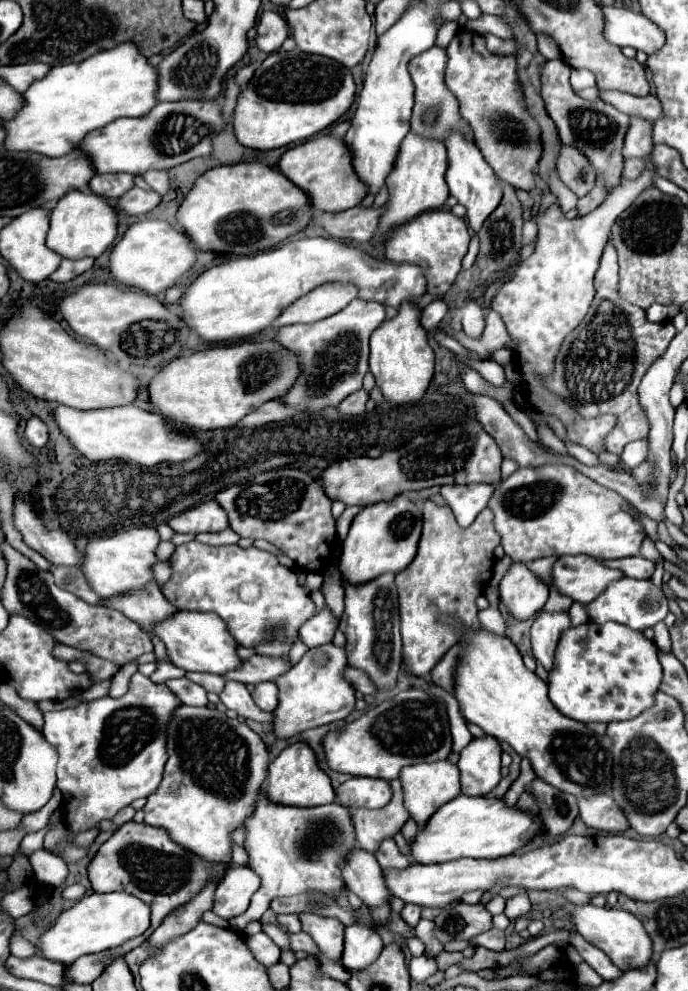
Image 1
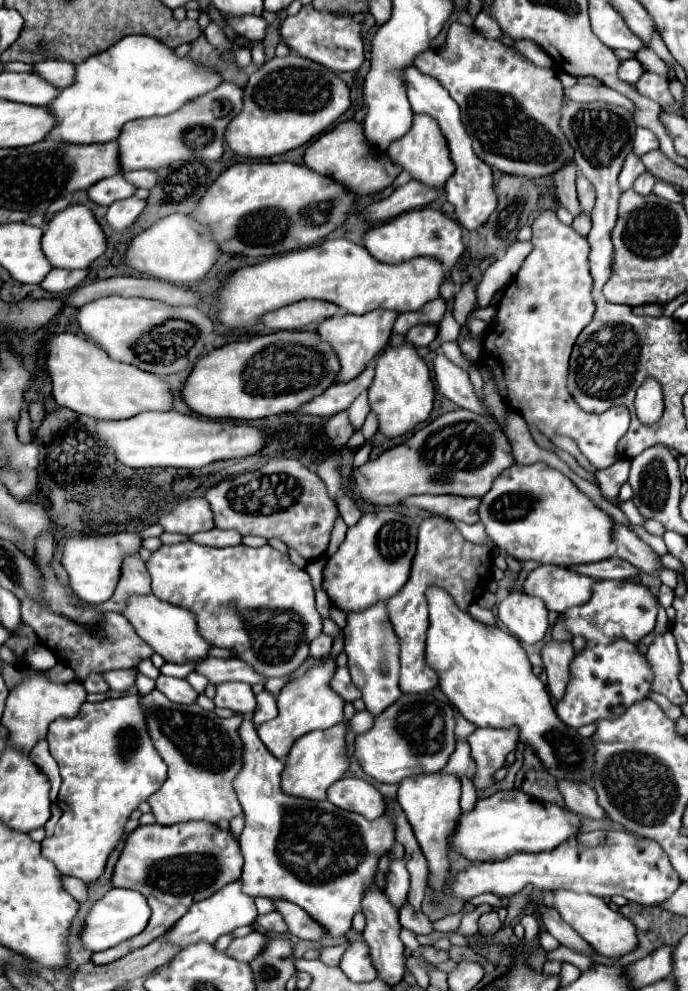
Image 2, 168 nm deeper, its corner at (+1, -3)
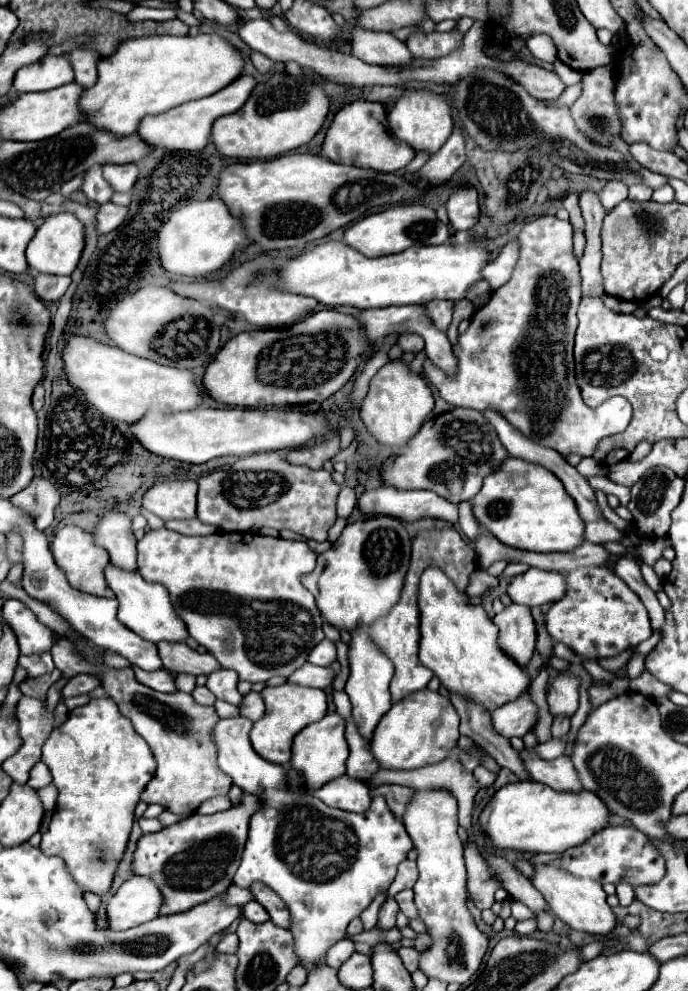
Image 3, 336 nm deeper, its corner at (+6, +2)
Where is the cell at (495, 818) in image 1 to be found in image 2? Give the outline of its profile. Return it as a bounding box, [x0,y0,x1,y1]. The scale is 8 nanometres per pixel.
[451,790,581,862]

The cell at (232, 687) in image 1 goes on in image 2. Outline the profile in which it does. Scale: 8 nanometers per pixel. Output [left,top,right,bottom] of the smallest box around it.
[215,682,255,714]

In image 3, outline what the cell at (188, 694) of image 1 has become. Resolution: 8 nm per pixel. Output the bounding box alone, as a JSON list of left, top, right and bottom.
[132,667,176,693]

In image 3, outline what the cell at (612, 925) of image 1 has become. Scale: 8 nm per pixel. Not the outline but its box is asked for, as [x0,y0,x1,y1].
[532,865,616,935]

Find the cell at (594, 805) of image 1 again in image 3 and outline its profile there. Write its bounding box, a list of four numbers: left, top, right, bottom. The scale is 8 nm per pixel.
[520,751,584,793]

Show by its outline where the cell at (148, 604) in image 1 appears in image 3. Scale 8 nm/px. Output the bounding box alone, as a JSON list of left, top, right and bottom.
[96,511,138,571]

